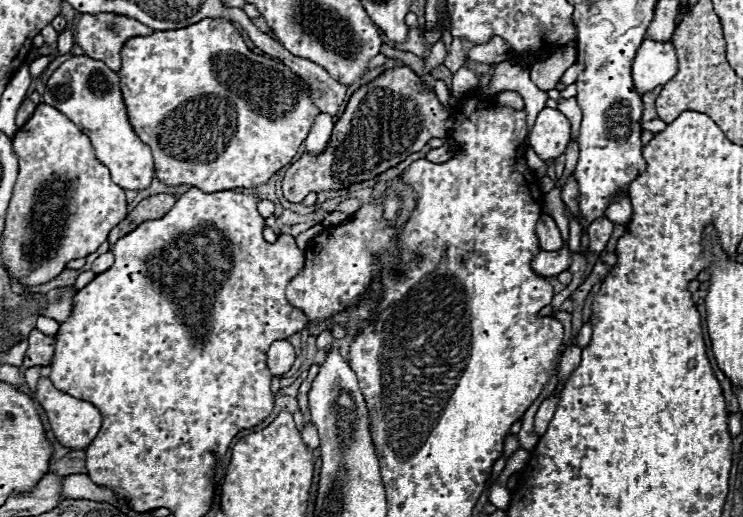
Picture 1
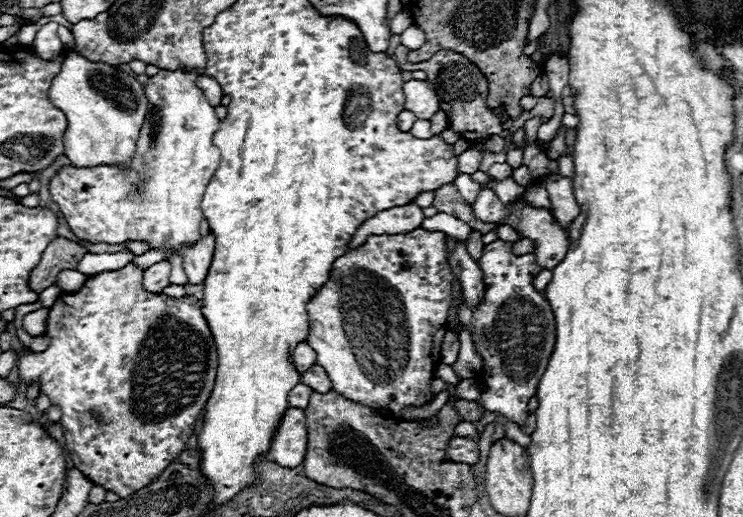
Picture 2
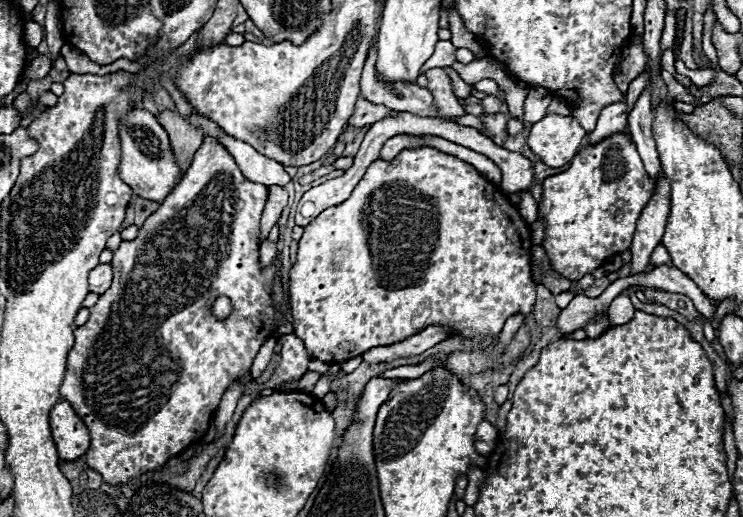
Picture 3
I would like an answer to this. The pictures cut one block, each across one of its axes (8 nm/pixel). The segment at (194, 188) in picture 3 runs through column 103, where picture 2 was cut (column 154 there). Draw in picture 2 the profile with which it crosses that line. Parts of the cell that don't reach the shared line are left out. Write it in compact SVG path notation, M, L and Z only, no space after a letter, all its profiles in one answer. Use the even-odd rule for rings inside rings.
M126 264L114 272L90 276L74 294L62 294L50 308L44 332L50 338L50 348L44 352L22 348L18 358L20 382L40 380L40 390L50 396L52 404L62 408L62 428L68 430L64 436L74 468L120 498L146 486L184 450L218 374L214 338L198 300L194 296L166 298L162 294L146 294L142 290L142 274L144 270ZM90 408L102 416L102 422L90 416Z

